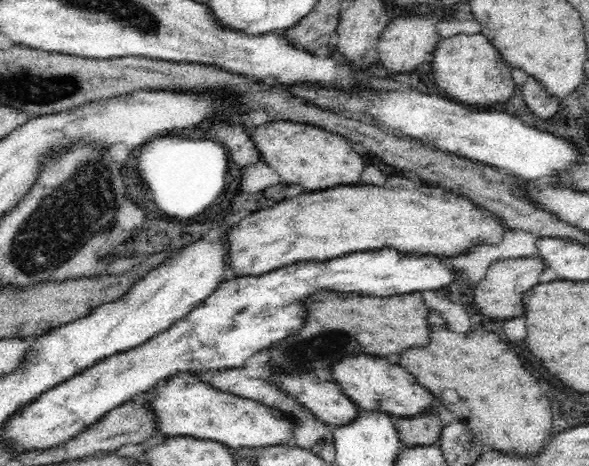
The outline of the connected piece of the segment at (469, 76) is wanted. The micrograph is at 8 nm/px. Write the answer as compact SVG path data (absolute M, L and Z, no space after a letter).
M480 33L474 35L458 34L450 39L441 39L435 50L431 63L436 85L444 89L450 97L460 103L504 103L512 97L516 84L511 76L511 67L502 61L500 52L490 43L490 40Z

